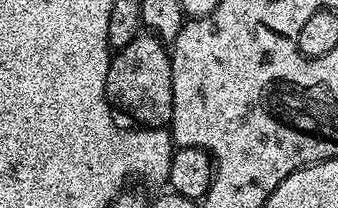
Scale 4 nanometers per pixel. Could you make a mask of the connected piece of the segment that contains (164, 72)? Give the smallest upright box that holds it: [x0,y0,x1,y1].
[106,33,173,128]

